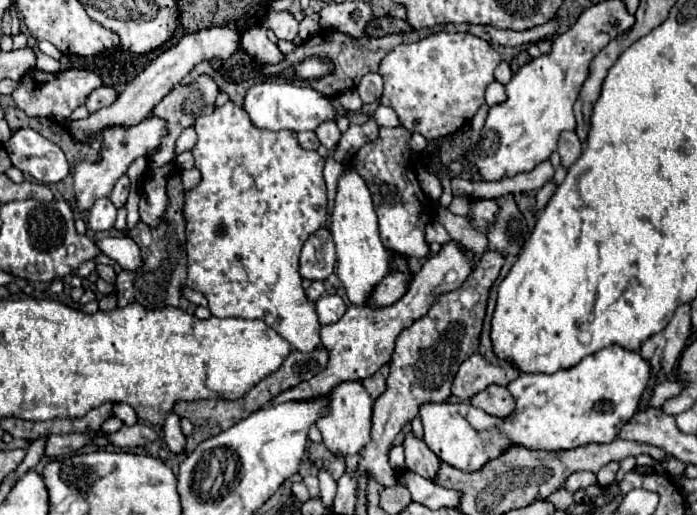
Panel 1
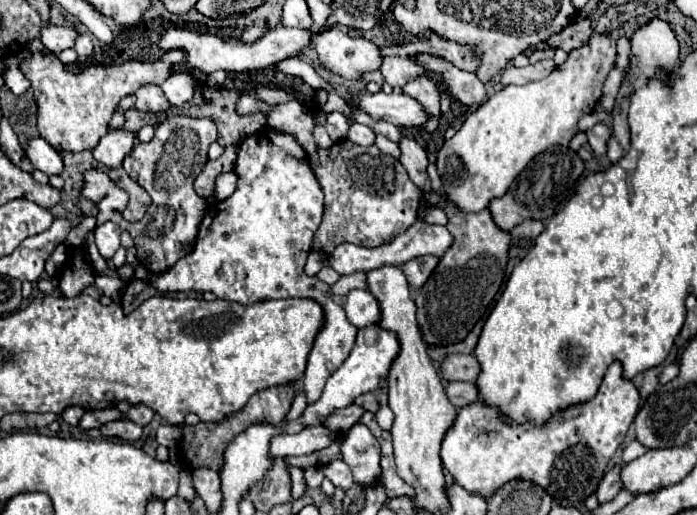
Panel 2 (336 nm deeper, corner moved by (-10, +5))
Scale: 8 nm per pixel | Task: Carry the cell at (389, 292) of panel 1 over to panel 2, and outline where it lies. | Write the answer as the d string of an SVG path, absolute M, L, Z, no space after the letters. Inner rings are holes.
M423 255L423 257L415 257L415 259L407 261L405 265L401 265L401 269L403 269L409 285L417 289L417 287L421 287L429 279L429 275L437 267L437 263L439 263L439 257Z

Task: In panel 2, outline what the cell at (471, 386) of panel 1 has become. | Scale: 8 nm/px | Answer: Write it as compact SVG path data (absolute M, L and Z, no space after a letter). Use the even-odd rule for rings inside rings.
M453 353L443 359L441 373L447 381L475 381L479 375L479 363L473 355Z

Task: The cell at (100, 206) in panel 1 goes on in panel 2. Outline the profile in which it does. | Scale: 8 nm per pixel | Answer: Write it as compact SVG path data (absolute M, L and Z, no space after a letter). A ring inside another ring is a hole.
M107 221L95 229L95 245L105 259L111 259L115 255L115 251L119 249L119 235L121 235L119 225L115 225L111 221Z

